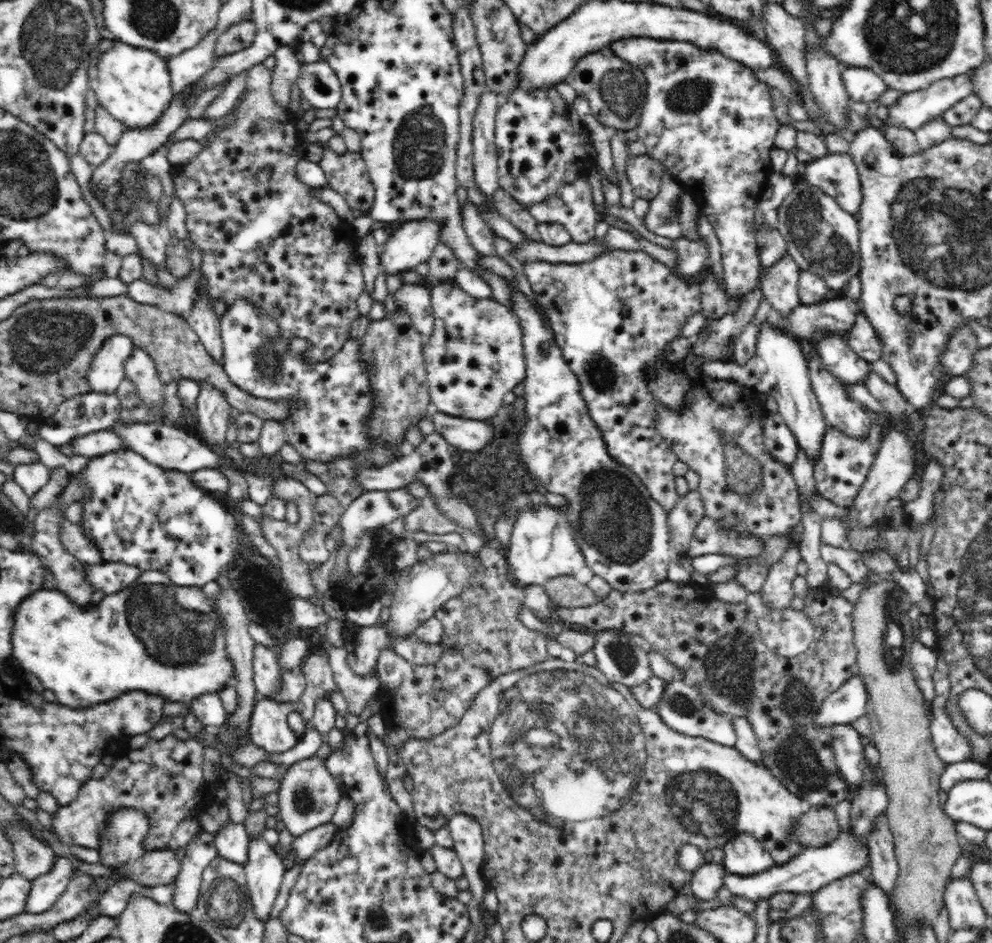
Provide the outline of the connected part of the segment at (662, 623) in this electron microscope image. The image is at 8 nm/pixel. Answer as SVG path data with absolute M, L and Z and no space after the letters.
M669 579L661 582L651 588L648 591L640 591L633 593L622 593L620 590L611 589L605 601L600 603L579 607L579 608L564 608L555 607L554 618L562 618L566 622L572 622L572 624L580 624L580 626L586 626L586 628L592 628L592 630L616 630L628 634L638 634L642 636L646 642L651 644L651 650L659 652L674 668L675 673L683 672L688 680L693 680L697 684L699 692L703 695L703 698L709 702L711 709L717 713L723 713L725 716L743 716L746 720L749 720L750 726L755 732L759 750L763 753L762 756L762 766L766 767L776 779L781 781L783 785L790 792L799 795L801 799L807 800L812 807L833 807L835 804L842 802L842 800L850 797L851 786L847 780L842 776L842 771L838 769L836 764L836 759L834 759L833 752L833 741L832 737L832 727L830 726L815 726L812 725L812 718L816 714L816 708L820 708L822 700L826 700L827 696L830 696L831 692L834 692L836 688L840 688L847 680L850 680L853 676L858 675L858 665L856 664L856 654L858 654L858 649L854 646L852 621L853 621L853 611L855 608L854 603L848 602L846 598L836 597L828 592L822 590L813 589L812 592L808 592L809 596L805 597L804 604L805 607L803 611L808 612L810 618L814 621L816 628L816 638L811 642L809 649L796 655L795 657L785 657L782 655L777 655L776 653L770 651L768 647L764 647L761 640L759 627L756 626L756 619L753 613L747 608L745 603L739 604L729 604L724 603L722 600L717 598L712 598L710 594L706 596L704 594L704 600L700 602L698 600L698 592L690 585L680 586L680 583L670 581Z

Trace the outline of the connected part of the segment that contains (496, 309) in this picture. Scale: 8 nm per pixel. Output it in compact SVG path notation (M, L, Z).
M454 280L431 283L428 289L434 332L425 340L423 355L431 401L440 413L486 421L498 412L504 396L524 380L520 323L506 305L494 298L474 298Z

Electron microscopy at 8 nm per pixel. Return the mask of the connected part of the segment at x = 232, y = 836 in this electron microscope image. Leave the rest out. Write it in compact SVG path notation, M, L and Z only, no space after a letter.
M227 822L213 835L217 854L244 866L248 856L249 836L242 823Z

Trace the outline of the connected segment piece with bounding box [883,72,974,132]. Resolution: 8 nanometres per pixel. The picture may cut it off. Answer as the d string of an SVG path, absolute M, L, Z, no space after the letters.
M971 72L934 81L929 87L902 94L892 106L888 107L888 113L890 114L883 123L886 128L896 126L915 132L918 128L922 128L924 124L928 124L930 120L943 117L944 111L948 110L948 107L954 106L972 93L974 93L974 83L972 83Z

